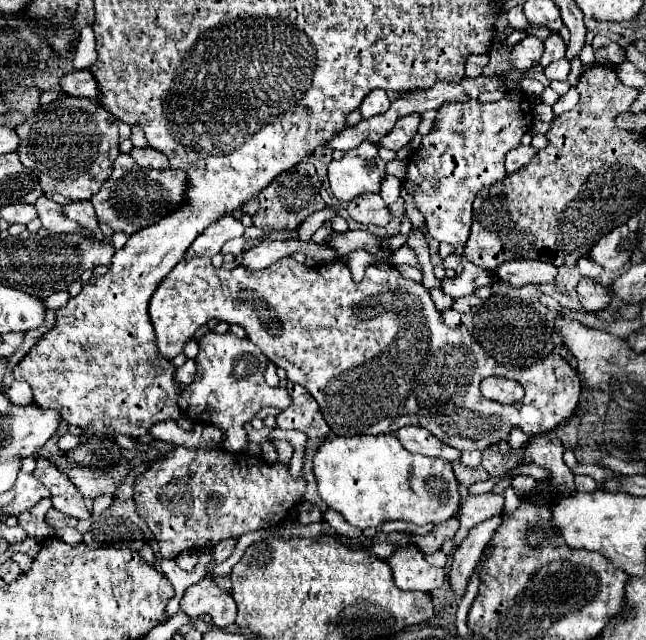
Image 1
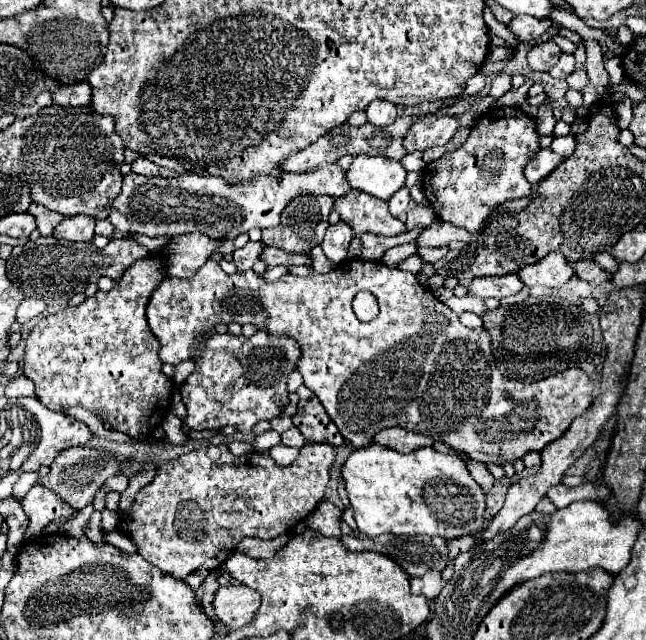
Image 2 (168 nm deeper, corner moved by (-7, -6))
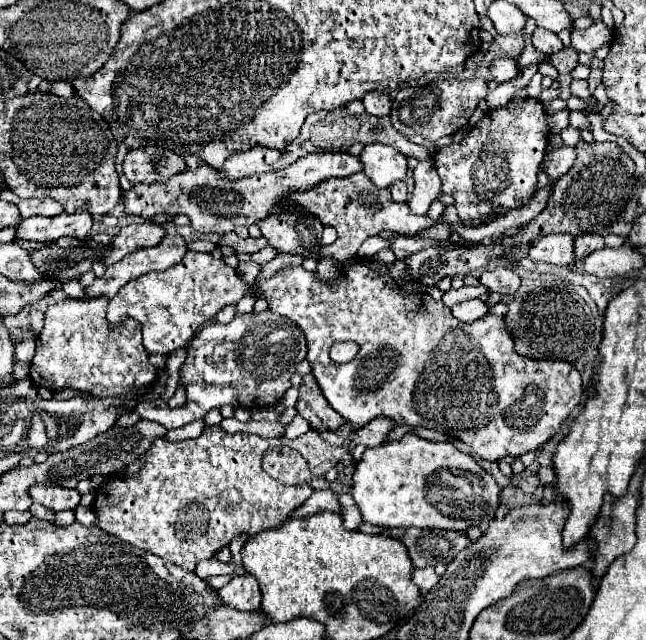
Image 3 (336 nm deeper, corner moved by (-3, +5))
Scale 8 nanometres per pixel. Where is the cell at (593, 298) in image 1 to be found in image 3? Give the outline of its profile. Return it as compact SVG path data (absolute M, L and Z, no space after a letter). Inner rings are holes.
M583 234L583 236L577 236L575 238L575 260L583 260L585 256L589 256L589 252L595 252L595 250L601 250L605 244L603 244L603 238L599 234Z

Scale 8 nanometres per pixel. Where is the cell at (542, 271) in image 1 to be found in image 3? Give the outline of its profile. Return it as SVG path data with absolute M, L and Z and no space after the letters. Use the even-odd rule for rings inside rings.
M547 234L529 248L533 262L569 266L573 262L573 238L569 234Z

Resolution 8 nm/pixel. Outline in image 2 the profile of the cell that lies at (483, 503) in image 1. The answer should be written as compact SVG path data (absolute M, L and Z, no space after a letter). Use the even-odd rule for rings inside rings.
M467 457L467 469L469 469L469 473L473 475L473 479L485 487L485 491L489 491L489 489L493 487L493 481L495 481L495 479L493 479L493 475L489 473L489 469L487 469L483 463Z

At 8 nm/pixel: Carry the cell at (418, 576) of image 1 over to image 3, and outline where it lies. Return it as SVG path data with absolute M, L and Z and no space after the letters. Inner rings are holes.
M431 566L429 568L415 568L413 570L413 582L419 586L421 594L425 596L439 582L439 576L435 574L435 570Z

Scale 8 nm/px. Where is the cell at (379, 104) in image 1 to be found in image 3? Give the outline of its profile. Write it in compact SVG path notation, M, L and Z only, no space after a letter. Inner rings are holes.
M367 92L363 98L363 104L367 114L373 114L373 116L385 116L391 112L391 98L383 92Z

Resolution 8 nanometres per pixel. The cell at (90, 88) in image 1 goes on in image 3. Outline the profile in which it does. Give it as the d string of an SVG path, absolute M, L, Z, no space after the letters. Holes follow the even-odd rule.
M43 80L43 82L39 84L39 90L41 90L41 92L55 94L55 96L61 96L61 98L71 98L71 96L73 96L73 84L67 82L67 80L59 80L59 82Z

